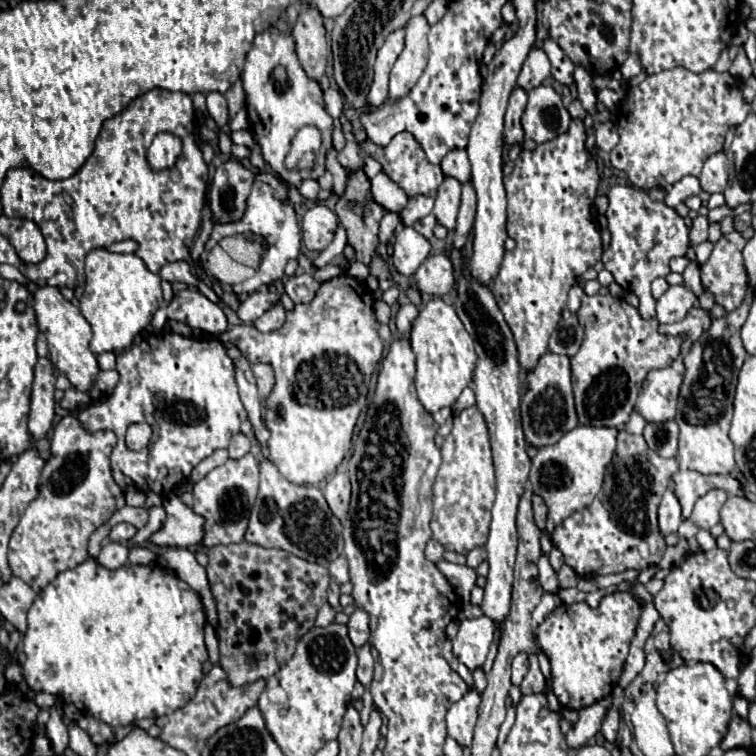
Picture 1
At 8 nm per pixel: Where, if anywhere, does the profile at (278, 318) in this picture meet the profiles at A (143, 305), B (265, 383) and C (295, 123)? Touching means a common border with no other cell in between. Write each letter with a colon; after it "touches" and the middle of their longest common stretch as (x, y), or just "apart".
A: apart
B: apart
C: apart

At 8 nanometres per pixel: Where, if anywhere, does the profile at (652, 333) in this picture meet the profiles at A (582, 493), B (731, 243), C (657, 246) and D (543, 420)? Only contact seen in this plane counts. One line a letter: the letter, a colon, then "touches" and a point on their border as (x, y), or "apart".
A: touches (599, 426)
B: apart
C: touches (642, 316)
D: touches (573, 391)

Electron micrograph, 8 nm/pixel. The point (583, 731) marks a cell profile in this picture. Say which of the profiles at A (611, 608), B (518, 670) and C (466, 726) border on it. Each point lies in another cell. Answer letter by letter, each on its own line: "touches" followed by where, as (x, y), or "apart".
A: touches (595, 702)
B: apart
C: apart

